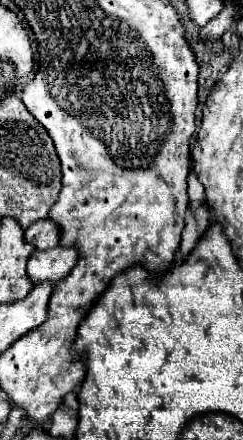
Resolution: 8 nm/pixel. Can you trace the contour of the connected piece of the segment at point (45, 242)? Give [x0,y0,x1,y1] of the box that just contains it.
[24,220,60,250]

